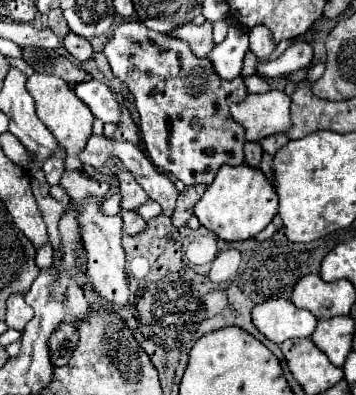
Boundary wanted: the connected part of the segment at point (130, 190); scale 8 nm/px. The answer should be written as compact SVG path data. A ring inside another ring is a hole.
M118 170L116 178L120 184L120 194L122 194L122 210L136 210L140 204L148 200L146 192L136 184L134 176L128 170Z

